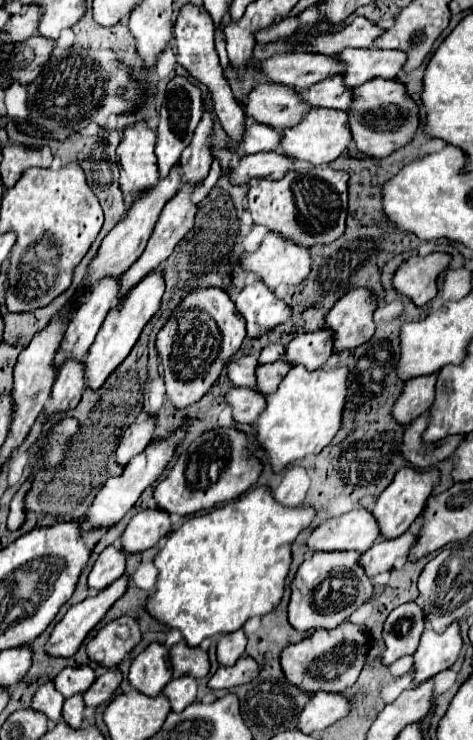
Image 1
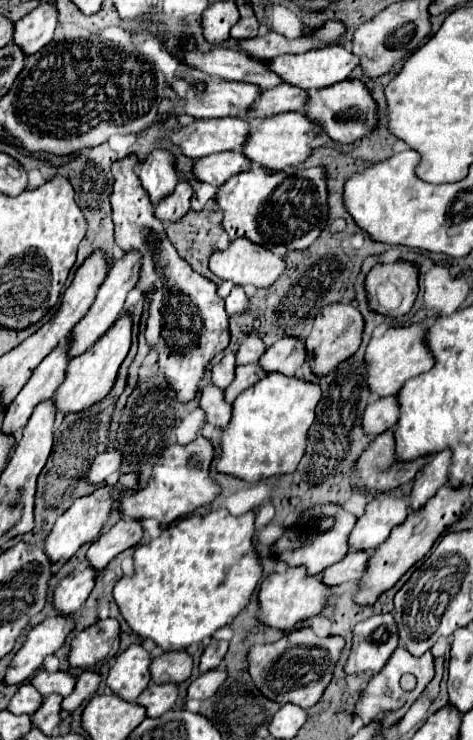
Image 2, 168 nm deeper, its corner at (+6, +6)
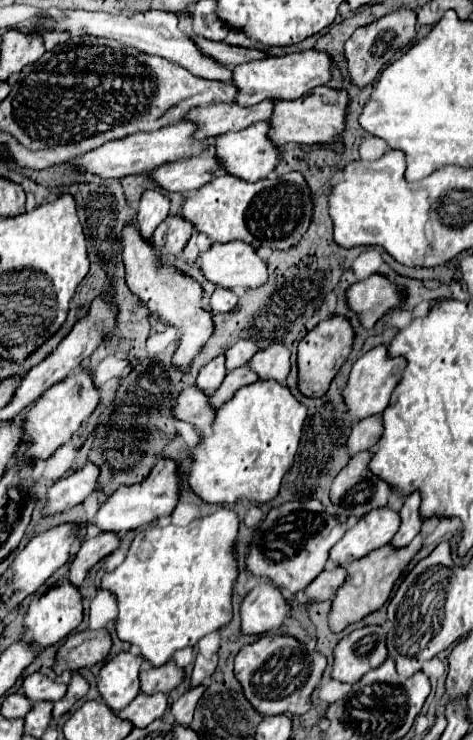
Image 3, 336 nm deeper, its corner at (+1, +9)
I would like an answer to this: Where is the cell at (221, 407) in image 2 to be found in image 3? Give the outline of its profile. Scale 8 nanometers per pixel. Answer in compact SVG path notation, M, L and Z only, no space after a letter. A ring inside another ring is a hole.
M187 387L179 393L173 409L173 417L191 423L195 429L203 431L213 423L213 409L209 407L209 397L197 387Z

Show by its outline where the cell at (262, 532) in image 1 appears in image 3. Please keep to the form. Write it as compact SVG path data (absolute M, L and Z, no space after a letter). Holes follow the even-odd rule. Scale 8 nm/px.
M221 507L211 515L191 521L187 527L157 527L149 525L133 539L125 561L113 571L105 573L99 589L109 591L117 599L117 637L125 643L139 647L141 657L159 667L171 659L171 655L183 647L193 647L203 635L213 633L231 621L231 585L237 579L237 561L233 553L233 541L239 531L237 515Z

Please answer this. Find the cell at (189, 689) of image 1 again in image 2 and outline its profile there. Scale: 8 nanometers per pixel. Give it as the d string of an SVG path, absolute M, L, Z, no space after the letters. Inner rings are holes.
M148 684L148 688L138 696L138 704L146 708L146 716L158 718L168 712L178 698L178 684Z

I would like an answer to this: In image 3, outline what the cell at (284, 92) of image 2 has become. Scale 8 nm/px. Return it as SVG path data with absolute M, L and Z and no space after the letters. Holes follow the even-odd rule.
M261 101L261 105L251 105L249 109L237 109L233 103L215 103L215 105L199 105L191 109L183 121L195 123L195 139L217 137L227 131L241 131L257 121L265 121L269 117L269 109L273 109L275 101Z

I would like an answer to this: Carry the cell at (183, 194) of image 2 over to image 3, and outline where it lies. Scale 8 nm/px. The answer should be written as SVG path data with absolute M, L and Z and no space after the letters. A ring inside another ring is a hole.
M167 217L153 235L153 247L161 265L175 265L179 253L187 245L193 225L185 225L181 217Z

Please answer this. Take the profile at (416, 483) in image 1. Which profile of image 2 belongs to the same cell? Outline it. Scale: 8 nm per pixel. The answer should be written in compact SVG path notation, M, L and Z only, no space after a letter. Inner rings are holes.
M374 498L368 502L364 516L358 518L348 544L350 550L372 552L408 516L408 504L404 498Z

